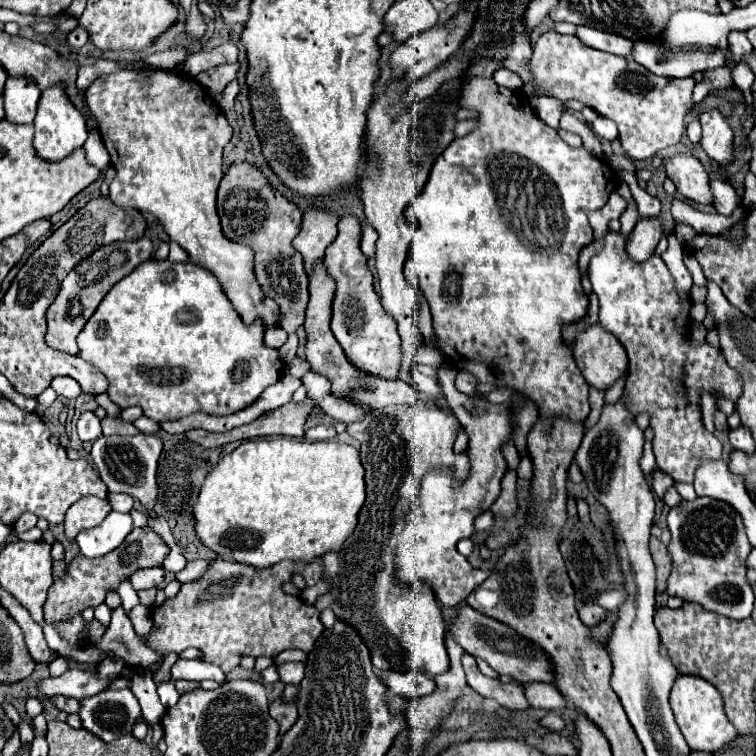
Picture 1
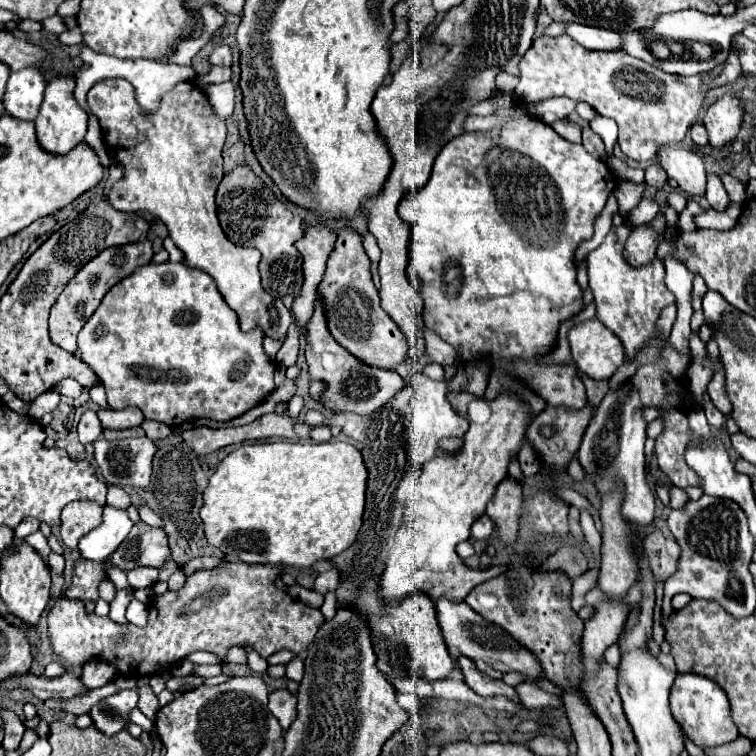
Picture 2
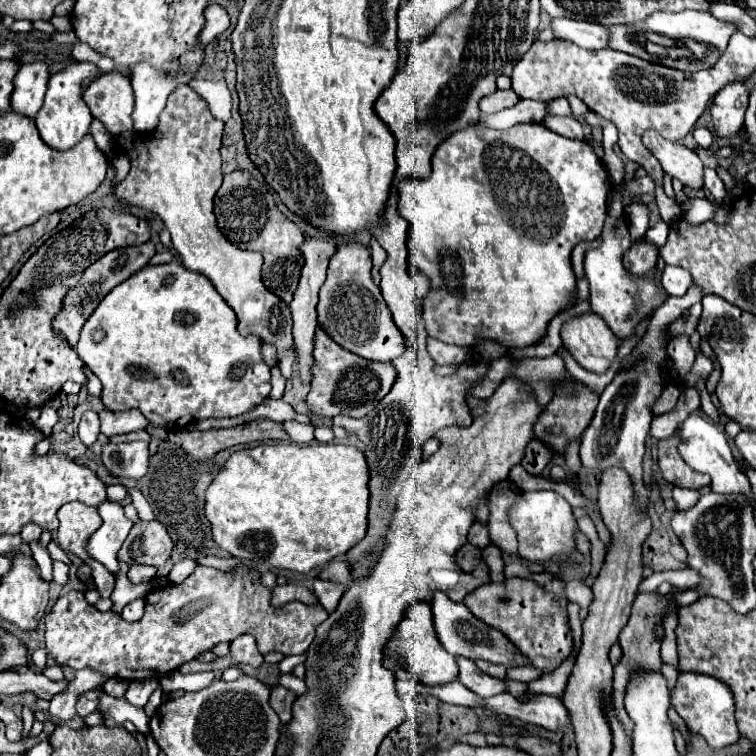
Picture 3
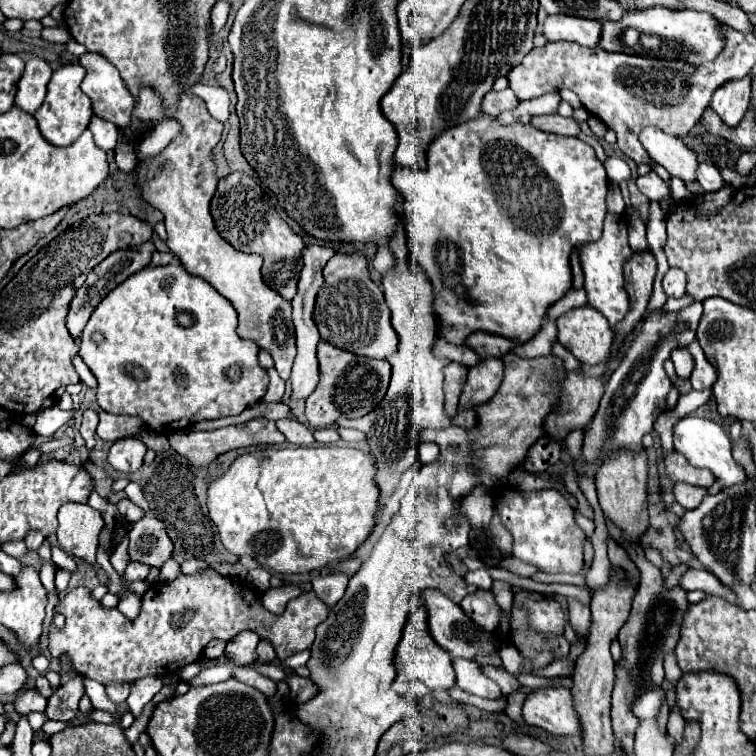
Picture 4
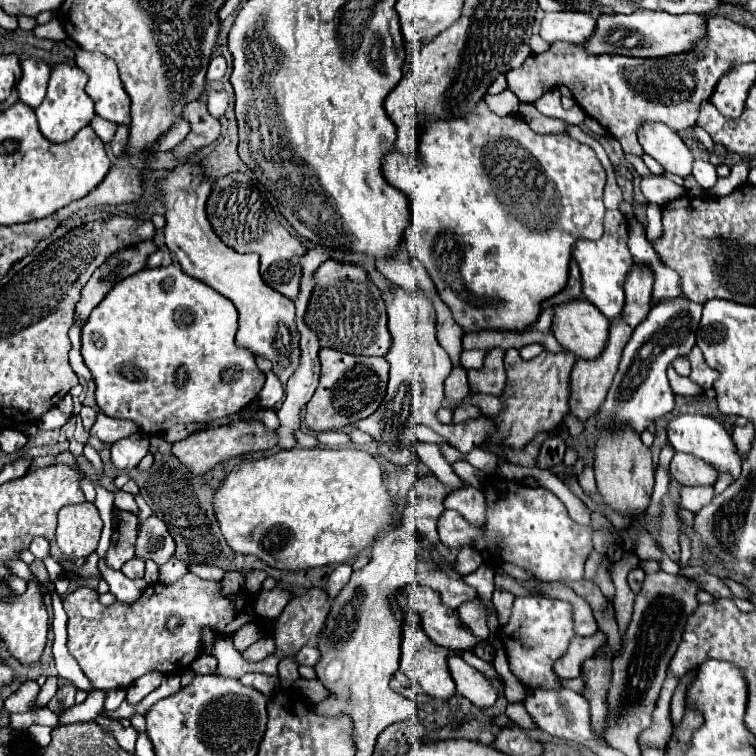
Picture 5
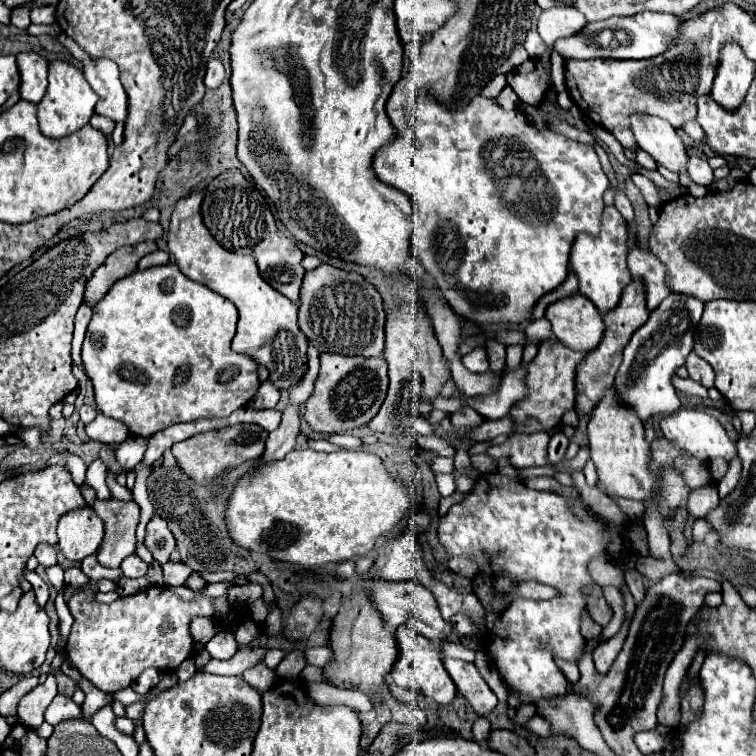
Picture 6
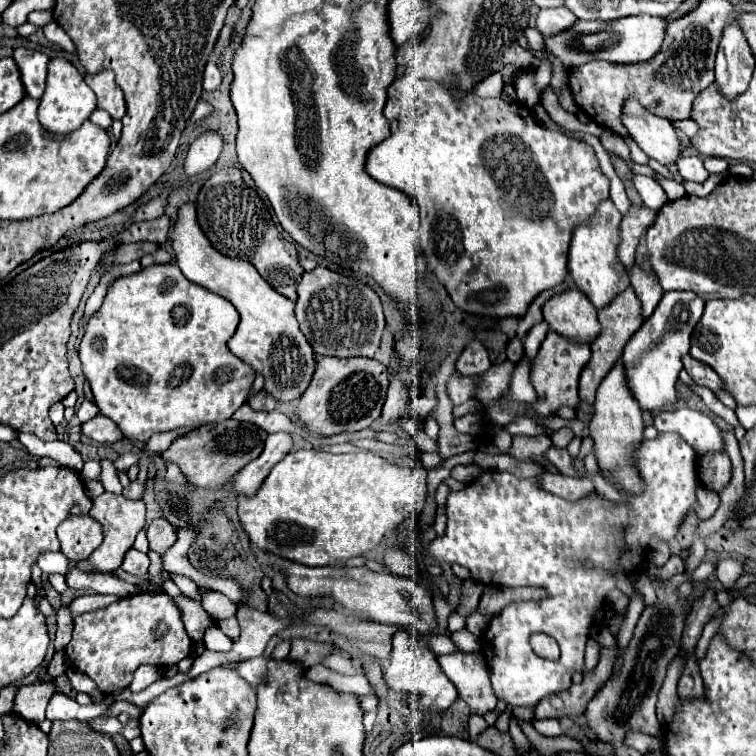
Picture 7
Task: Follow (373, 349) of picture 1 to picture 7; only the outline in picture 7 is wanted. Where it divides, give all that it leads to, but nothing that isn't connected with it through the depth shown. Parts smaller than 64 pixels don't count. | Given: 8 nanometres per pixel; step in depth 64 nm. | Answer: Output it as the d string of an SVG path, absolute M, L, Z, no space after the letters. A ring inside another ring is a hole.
M324 266L304 272L298 284L296 318L302 334L318 356L366 356L374 358L384 330L384 314L378 294L356 278L342 276Z

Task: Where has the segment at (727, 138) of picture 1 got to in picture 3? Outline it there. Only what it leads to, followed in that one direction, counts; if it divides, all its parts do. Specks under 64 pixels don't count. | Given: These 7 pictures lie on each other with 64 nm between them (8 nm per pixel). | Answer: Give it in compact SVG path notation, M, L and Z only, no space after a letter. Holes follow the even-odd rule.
M744 82L724 86L712 102L712 122L718 136L732 136L744 128L744 112L748 108L748 88Z

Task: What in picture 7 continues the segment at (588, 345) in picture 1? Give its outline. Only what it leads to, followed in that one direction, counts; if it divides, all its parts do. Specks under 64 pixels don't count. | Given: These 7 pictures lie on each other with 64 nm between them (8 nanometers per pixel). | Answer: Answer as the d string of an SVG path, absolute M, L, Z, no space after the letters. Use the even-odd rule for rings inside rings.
M576 286L554 294L542 306L542 314L554 332L576 342L592 342L600 332L596 308Z

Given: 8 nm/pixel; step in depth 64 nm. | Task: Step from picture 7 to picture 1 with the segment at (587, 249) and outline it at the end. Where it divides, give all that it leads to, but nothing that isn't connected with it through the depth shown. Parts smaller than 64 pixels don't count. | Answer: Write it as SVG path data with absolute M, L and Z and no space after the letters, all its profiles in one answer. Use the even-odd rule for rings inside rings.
M608 232L604 238L604 246L598 254L590 258L588 266L588 278L592 282L592 290L598 296L600 302L600 324L612 332L622 346L626 348L628 360L630 360L630 374L626 380L624 396L628 402L628 408L634 414L640 412L650 412L652 420L650 426L654 428L654 454L656 454L656 464L662 472L674 478L674 482L694 482L694 472L696 472L696 462L694 456L704 456L704 458L720 458L722 454L722 444L718 438L708 432L702 424L702 414L700 414L700 392L722 392L726 398L736 400L742 392L742 382L740 376L726 364L724 356L720 350L714 350L708 344L694 346L690 342L690 336L678 336L674 330L674 320L680 314L680 296L672 286L672 276L660 256L652 256L646 262L638 264L632 258L628 258L624 250L626 238L620 232Z

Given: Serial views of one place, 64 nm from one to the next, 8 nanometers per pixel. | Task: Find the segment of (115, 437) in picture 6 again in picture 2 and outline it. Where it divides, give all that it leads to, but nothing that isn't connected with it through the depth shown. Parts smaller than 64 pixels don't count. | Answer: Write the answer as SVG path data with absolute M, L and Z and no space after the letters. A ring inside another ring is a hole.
M124 408L124 410L98 410L98 418L106 430L126 430L126 428L136 428L144 422L144 416L140 408Z

